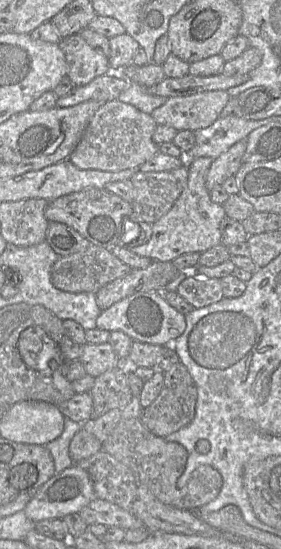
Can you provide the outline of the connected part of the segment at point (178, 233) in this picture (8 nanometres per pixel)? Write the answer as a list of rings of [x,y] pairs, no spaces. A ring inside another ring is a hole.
[[[199,157],[189,160],[188,180],[170,211],[152,224],[150,240],[141,246],[133,246],[129,250],[139,256],[153,261],[173,261],[185,253],[202,253],[221,244],[220,225],[226,217],[222,204],[213,202],[210,191],[206,187],[206,175],[213,162],[211,157]]]

